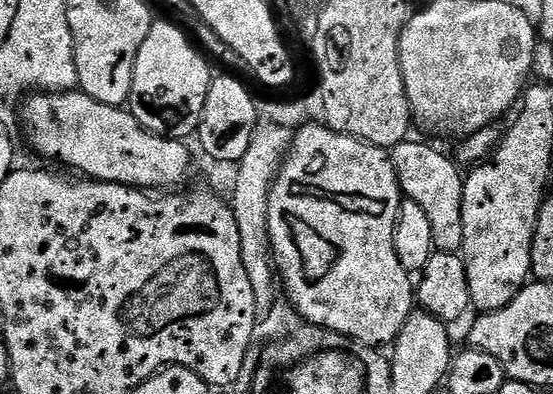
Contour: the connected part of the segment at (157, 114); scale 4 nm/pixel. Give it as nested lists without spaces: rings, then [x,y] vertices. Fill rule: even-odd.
[[[152,21],[149,36],[145,36],[133,68],[130,112],[146,130],[187,140],[198,131],[212,77],[213,71],[207,67],[206,60],[173,23]]]

